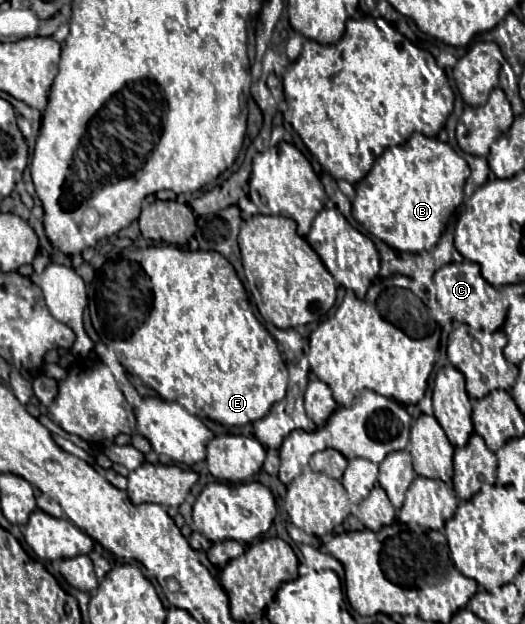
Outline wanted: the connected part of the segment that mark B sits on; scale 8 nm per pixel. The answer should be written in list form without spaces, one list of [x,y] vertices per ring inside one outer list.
[[[413,134],[405,144],[385,150],[385,154],[377,158],[369,174],[355,184],[357,194],[353,198],[351,214],[371,236],[383,240],[393,250],[399,252],[431,250],[437,244],[441,232],[445,230],[445,224],[455,210],[453,198],[457,192],[463,190],[463,184],[469,178],[469,174],[471,170],[467,162],[449,144],[423,134]]]

